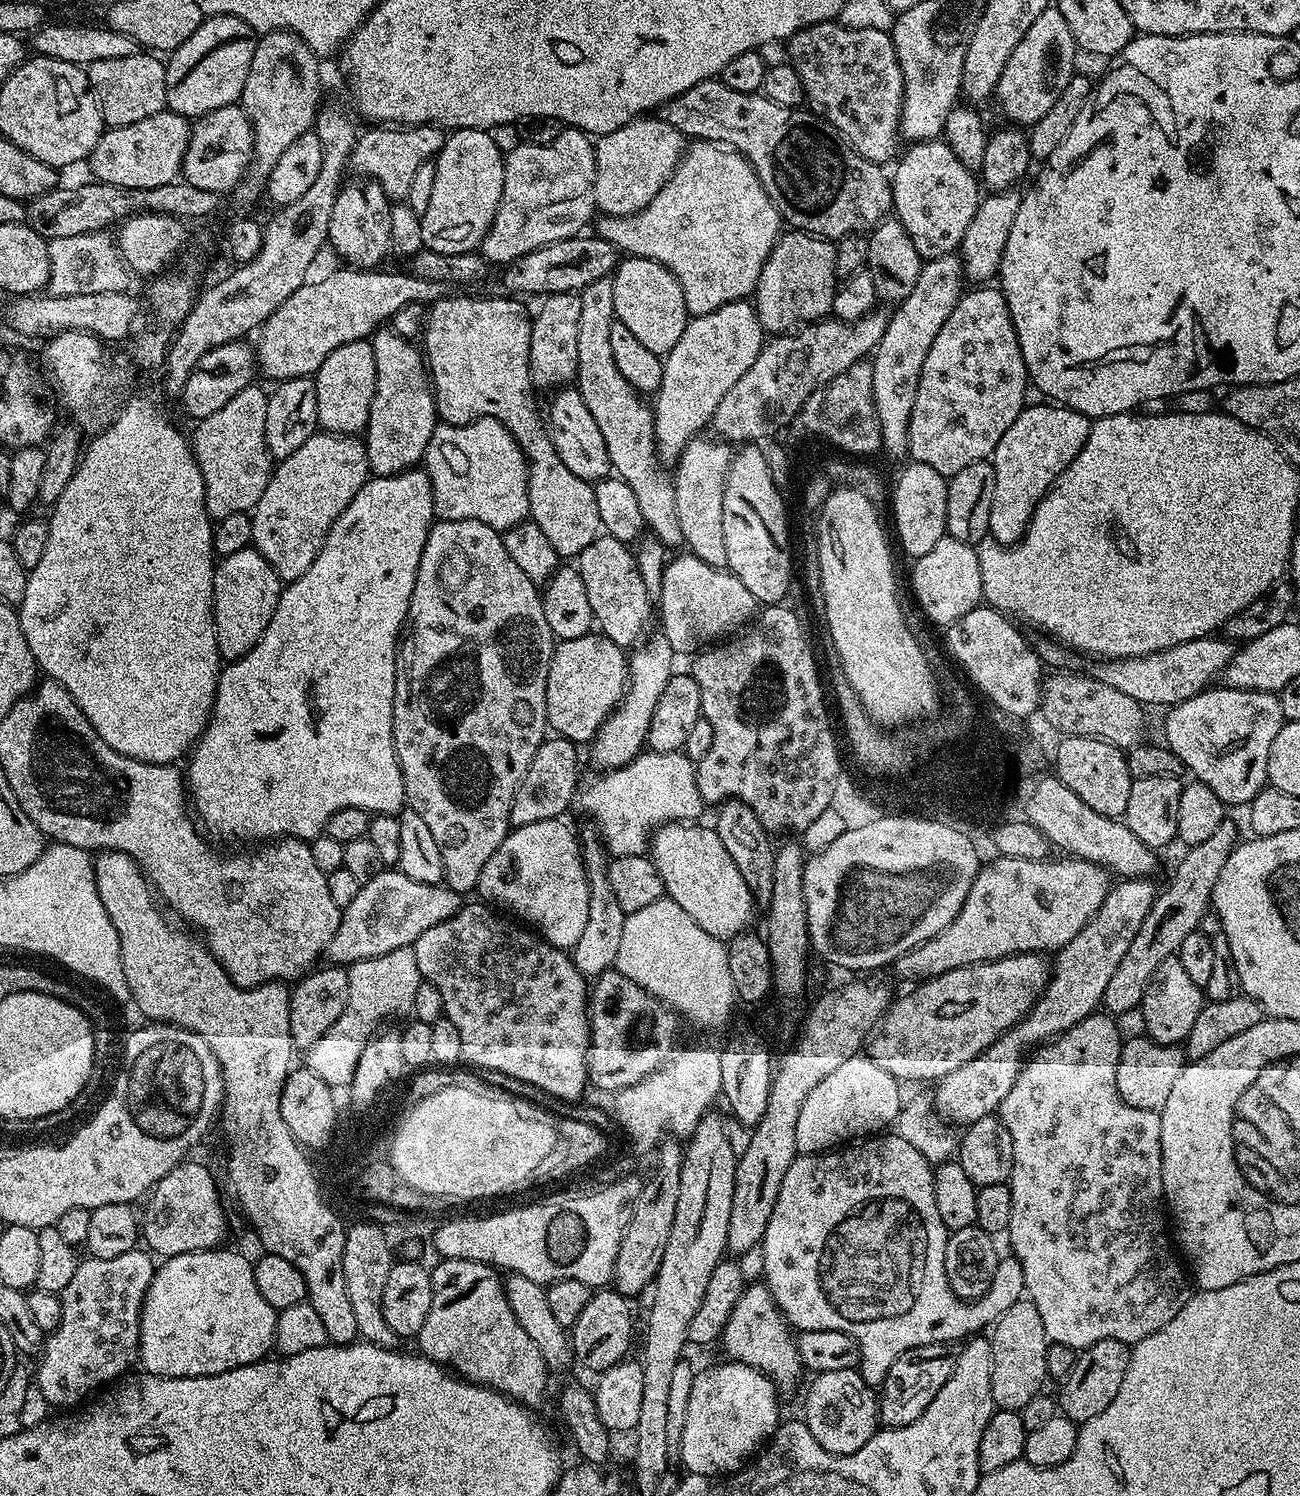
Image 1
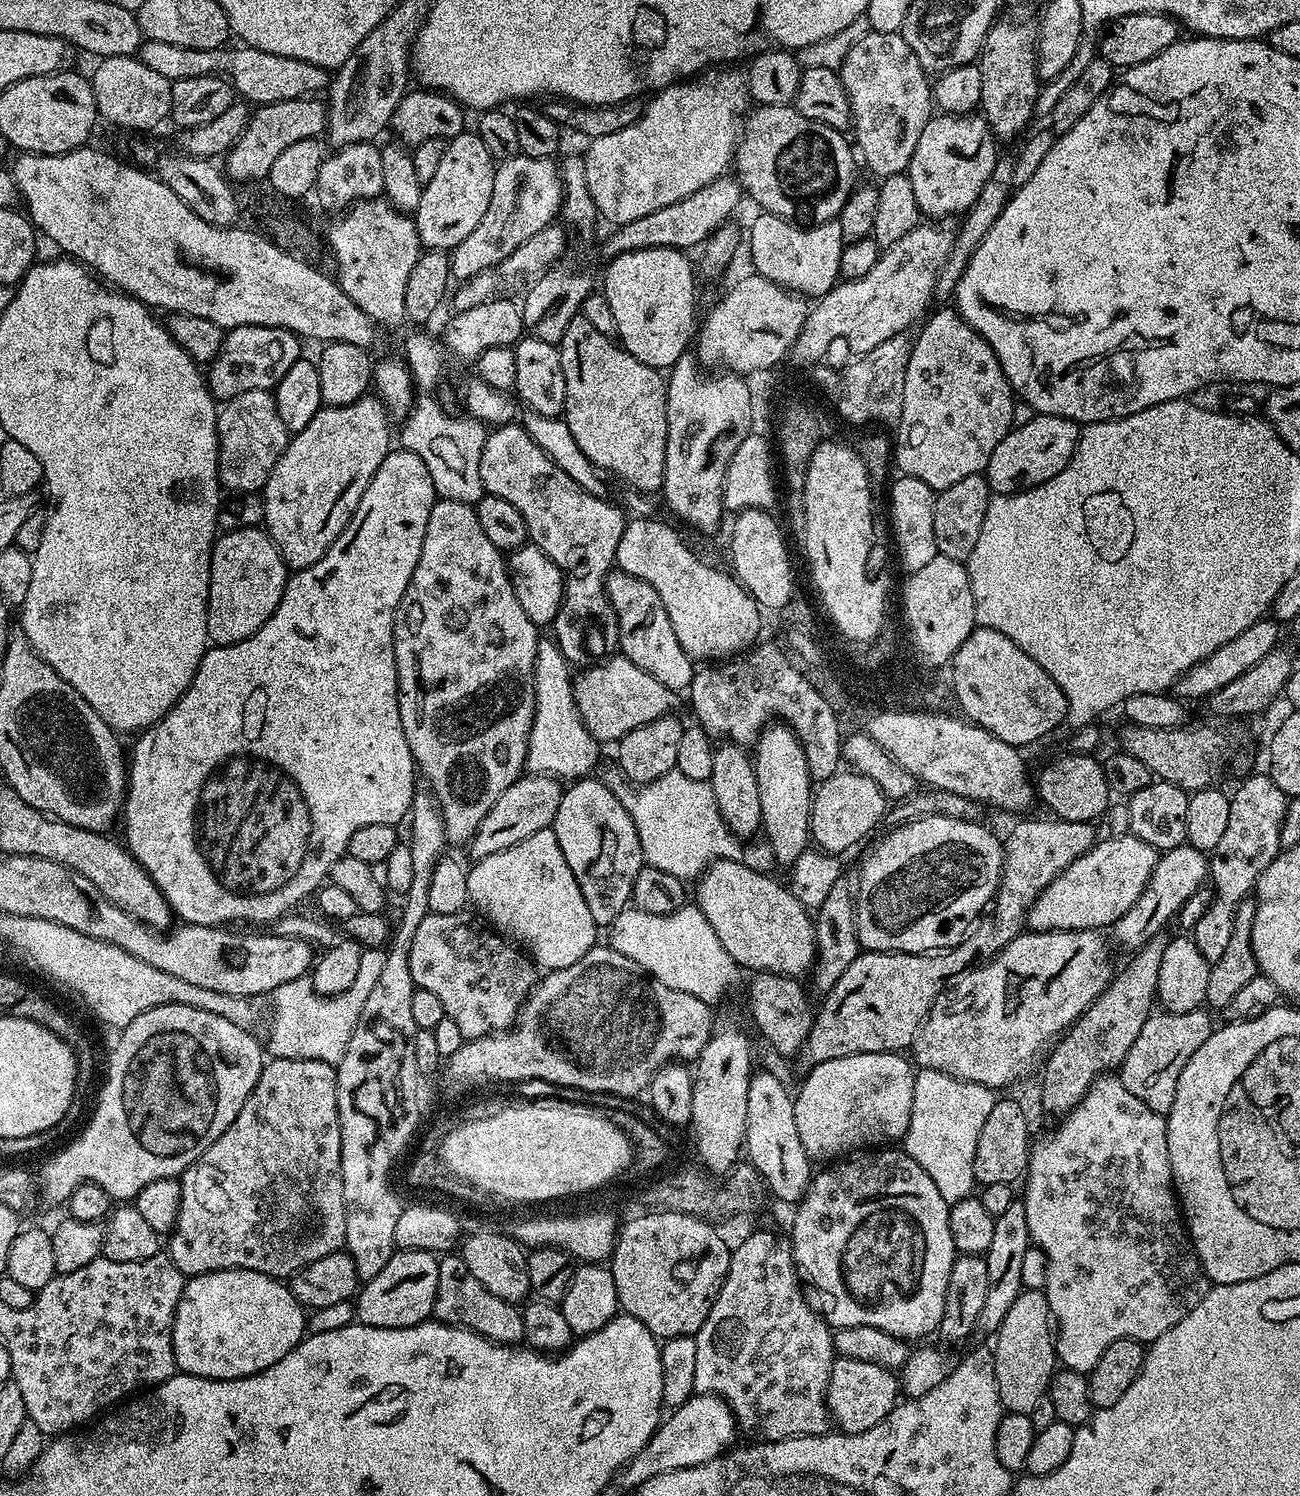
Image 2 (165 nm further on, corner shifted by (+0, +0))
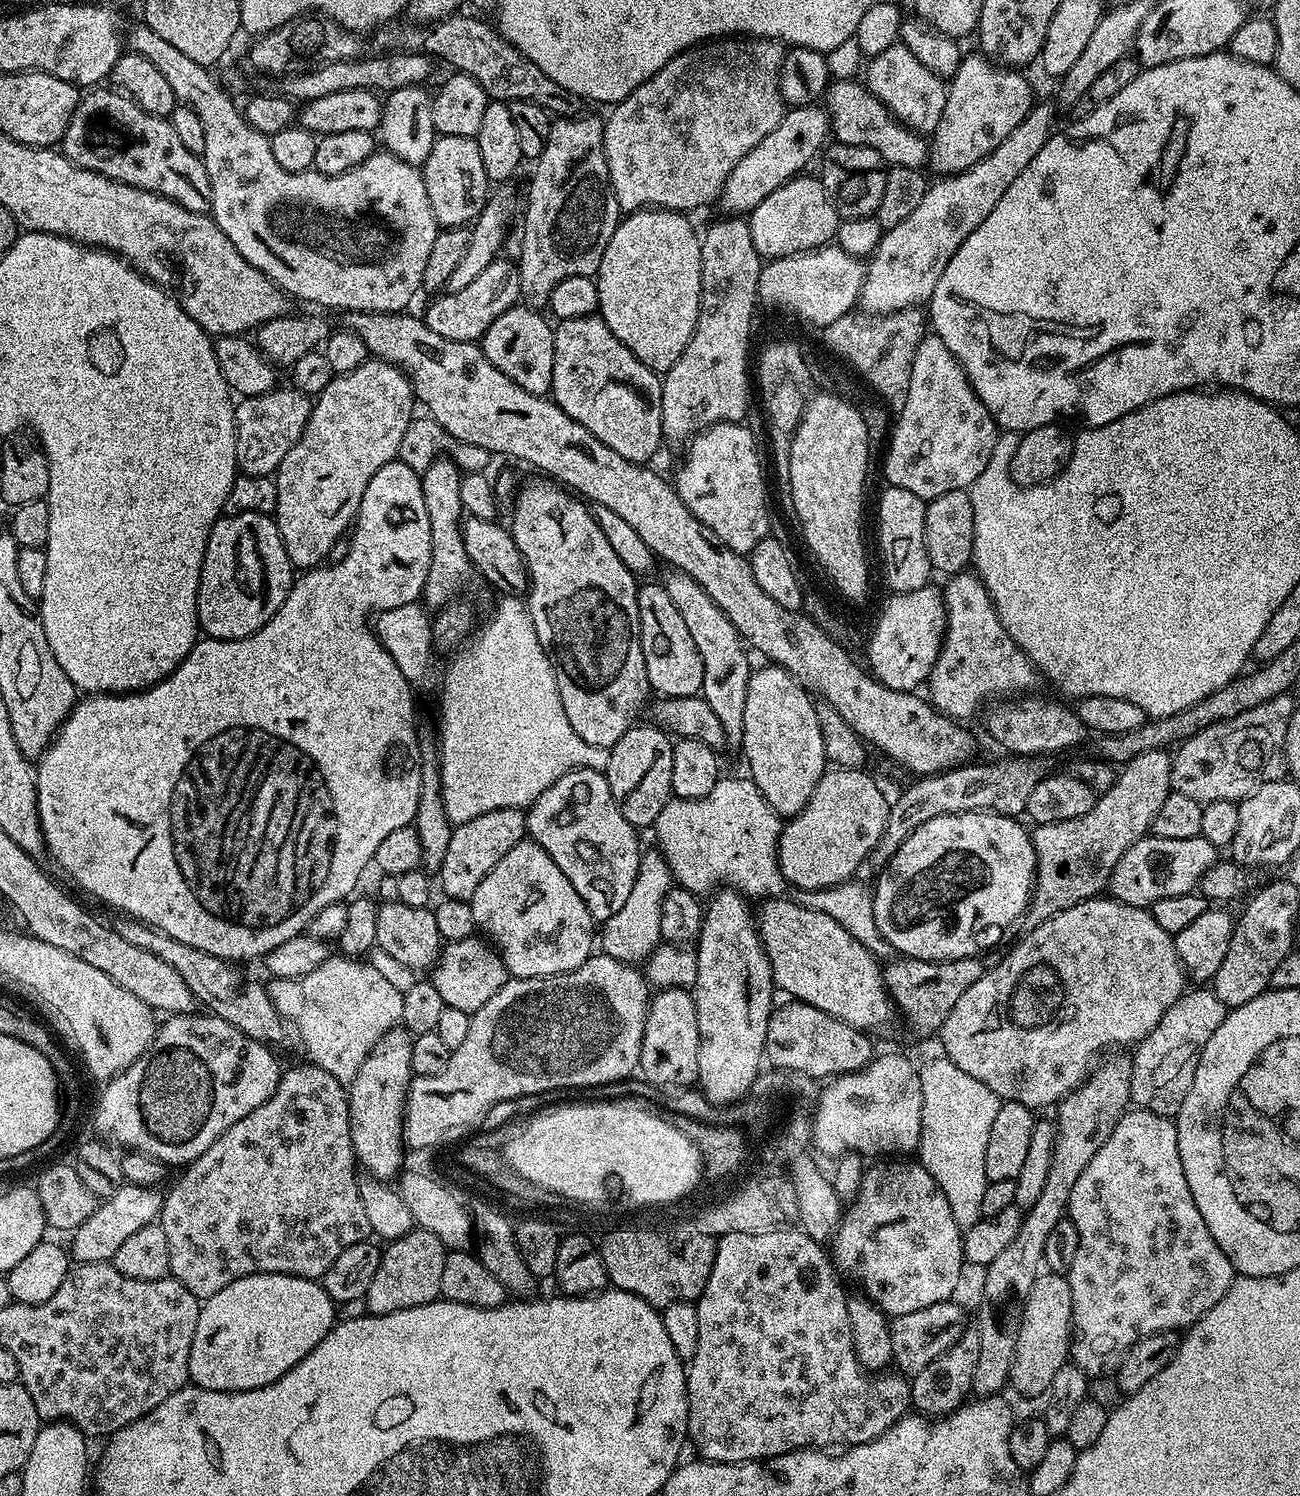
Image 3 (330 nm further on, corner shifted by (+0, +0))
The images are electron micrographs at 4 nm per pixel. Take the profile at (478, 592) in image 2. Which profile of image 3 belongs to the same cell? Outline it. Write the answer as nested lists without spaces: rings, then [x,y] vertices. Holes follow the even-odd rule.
[[[438,458],[420,477],[422,494],[426,498],[426,514],[430,514],[430,542],[432,543],[430,574],[426,574],[422,600],[432,610],[439,610],[459,597],[464,592],[462,590],[467,586],[468,579],[474,576],[472,562],[464,545],[462,517],[465,515],[465,510],[460,497],[461,475],[455,460]]]

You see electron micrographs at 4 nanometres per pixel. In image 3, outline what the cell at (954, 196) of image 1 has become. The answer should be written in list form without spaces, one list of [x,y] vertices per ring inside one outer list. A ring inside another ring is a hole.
[[[983,54],[976,56],[965,55],[961,59],[958,70],[950,78],[947,85],[948,97],[946,98],[946,110],[942,110],[942,118],[936,129],[930,134],[930,151],[927,163],[941,177],[954,176],[958,172],[964,172],[974,167],[982,158],[1000,148],[1001,142],[1021,122],[1027,118],[1034,103],[1032,97],[1032,84],[1023,76],[1023,71],[1013,70],[1008,66],[1001,66],[988,59]]]

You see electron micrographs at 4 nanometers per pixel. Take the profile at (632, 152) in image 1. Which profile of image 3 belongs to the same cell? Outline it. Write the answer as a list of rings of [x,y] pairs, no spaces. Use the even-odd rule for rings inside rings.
[[[717,38],[680,52],[670,62],[666,62],[666,66],[662,66],[662,70],[658,70],[654,78],[642,82],[642,86],[638,86],[625,100],[615,105],[609,111],[612,113],[604,120],[604,153],[608,163],[612,193],[616,196],[621,213],[639,212],[655,206],[669,212],[688,214],[691,213],[691,208],[700,208],[711,200],[713,203],[719,197],[730,170],[734,170],[734,166],[738,166],[738,162],[742,162],[742,158],[746,158],[746,154],[750,154],[750,150],[754,150],[754,146],[758,146],[758,142],[762,142],[762,138],[766,138],[766,134],[770,134],[770,130],[774,130],[774,126],[782,122],[786,105],[780,97],[780,67],[784,61],[785,51],[785,45],[778,40]]]

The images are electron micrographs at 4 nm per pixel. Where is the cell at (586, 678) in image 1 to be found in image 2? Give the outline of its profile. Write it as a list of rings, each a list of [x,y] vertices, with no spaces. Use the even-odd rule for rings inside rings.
[[[622,654],[609,655],[603,662],[593,663],[581,672],[584,673],[577,675],[574,680],[576,705],[580,717],[600,742],[619,742],[626,734],[630,734],[630,730],[669,715],[678,700],[677,693],[664,686],[654,674],[634,666],[634,662]]]

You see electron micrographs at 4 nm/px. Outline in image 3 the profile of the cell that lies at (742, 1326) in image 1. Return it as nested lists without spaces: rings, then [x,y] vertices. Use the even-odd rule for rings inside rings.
[[[796,1228],[778,1230],[776,1233],[748,1234],[726,1233],[716,1240],[716,1257],[706,1282],[706,1290],[695,1301],[698,1314],[698,1346],[696,1356],[690,1360],[688,1378],[688,1440],[697,1448],[703,1459],[714,1464],[747,1464],[764,1462],[773,1456],[794,1452],[798,1448],[831,1449],[831,1444],[851,1446],[865,1444],[890,1430],[894,1422],[909,1415],[912,1403],[912,1385],[903,1375],[872,1374],[867,1376],[861,1368],[848,1317],[848,1296],[840,1285],[841,1277],[830,1259],[829,1253],[814,1242],[805,1232]]]

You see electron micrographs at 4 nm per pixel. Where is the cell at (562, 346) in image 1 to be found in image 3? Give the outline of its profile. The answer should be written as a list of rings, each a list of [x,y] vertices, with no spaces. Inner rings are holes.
[[[581,114],[560,118],[550,130],[548,145],[534,161],[536,173],[528,184],[528,209],[524,212],[524,233],[520,236],[520,300],[529,308],[543,309],[558,282],[567,276],[595,277],[602,254],[614,234],[622,213],[608,173],[604,153],[604,120]]]

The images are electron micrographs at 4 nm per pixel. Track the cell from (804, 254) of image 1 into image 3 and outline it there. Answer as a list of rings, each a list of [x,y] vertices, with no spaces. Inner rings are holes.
[[[801,174],[788,181],[774,194],[766,194],[762,202],[747,217],[754,250],[762,258],[793,256],[809,252],[831,241],[836,235],[838,217],[836,208],[828,198],[828,191],[815,175]]]

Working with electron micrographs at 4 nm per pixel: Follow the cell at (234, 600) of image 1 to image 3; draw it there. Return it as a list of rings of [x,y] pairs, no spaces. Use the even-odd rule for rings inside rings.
[[[257,512],[221,515],[206,542],[200,585],[196,591],[196,609],[203,635],[214,640],[241,640],[254,635],[262,630],[262,626],[266,626],[266,622],[270,622],[270,618],[274,618],[274,614],[278,614],[282,602],[286,602],[293,579],[294,569],[272,516]]]

